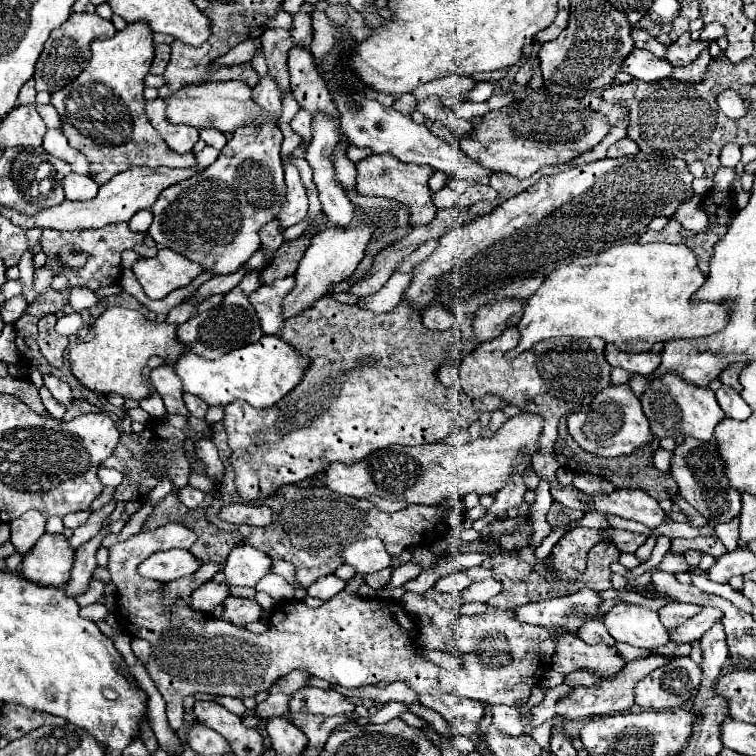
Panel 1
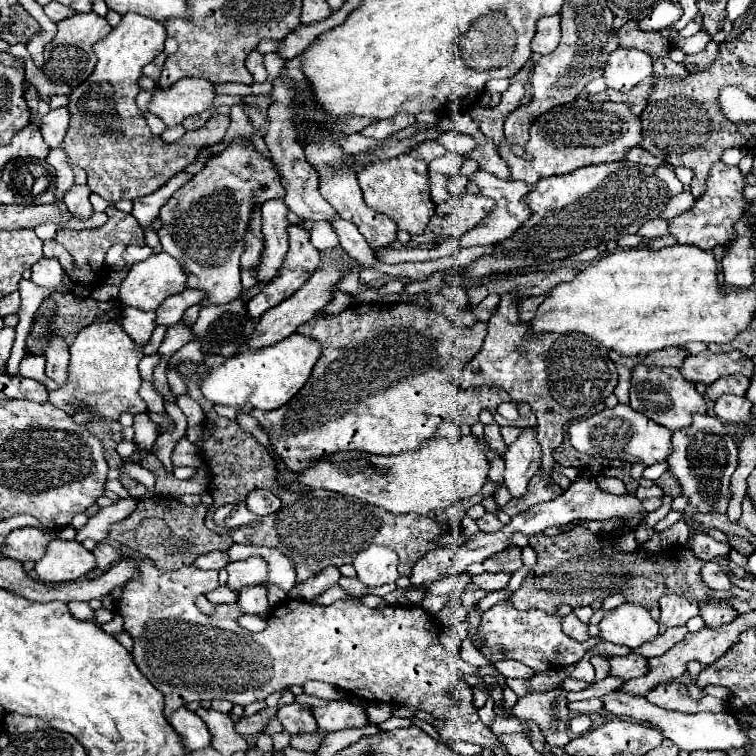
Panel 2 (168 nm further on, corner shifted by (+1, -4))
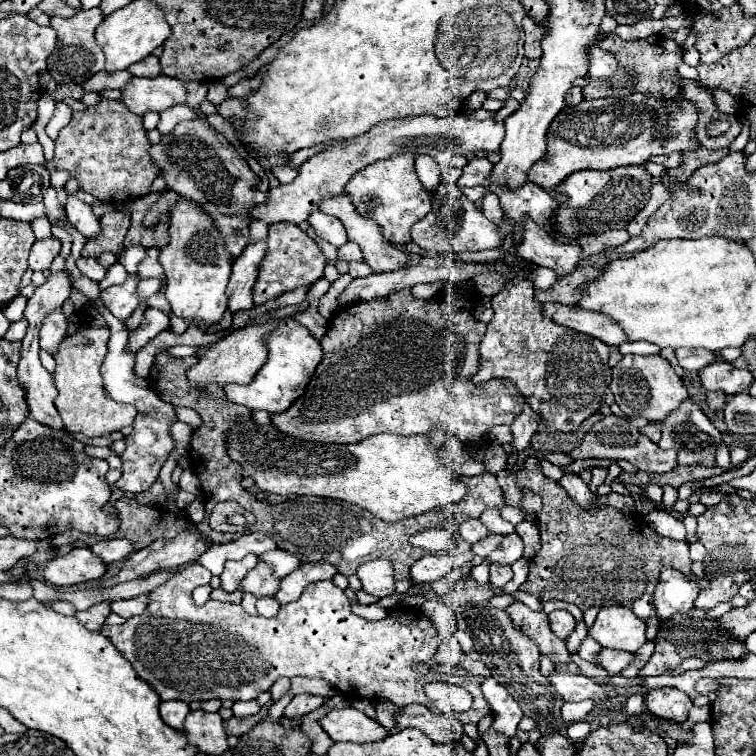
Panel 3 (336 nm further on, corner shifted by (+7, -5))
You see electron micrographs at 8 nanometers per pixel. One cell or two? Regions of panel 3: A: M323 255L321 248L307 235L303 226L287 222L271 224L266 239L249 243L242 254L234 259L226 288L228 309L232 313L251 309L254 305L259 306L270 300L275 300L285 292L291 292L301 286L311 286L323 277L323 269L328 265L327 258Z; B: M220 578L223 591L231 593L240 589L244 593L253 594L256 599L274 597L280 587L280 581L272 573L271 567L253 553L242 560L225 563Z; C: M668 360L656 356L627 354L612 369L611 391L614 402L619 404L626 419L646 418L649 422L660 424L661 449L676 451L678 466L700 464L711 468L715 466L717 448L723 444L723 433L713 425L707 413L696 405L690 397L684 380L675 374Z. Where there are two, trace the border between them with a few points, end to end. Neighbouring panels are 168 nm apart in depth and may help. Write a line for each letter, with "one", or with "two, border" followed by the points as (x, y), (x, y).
A: two, border (267, 238), (266, 253), (260, 263), (256, 281), (252, 288), (254, 304)
B: two, border (260, 561), (242, 578), (239, 585), (240, 588)
C: two, border (690, 398), (673, 410), (660, 424)

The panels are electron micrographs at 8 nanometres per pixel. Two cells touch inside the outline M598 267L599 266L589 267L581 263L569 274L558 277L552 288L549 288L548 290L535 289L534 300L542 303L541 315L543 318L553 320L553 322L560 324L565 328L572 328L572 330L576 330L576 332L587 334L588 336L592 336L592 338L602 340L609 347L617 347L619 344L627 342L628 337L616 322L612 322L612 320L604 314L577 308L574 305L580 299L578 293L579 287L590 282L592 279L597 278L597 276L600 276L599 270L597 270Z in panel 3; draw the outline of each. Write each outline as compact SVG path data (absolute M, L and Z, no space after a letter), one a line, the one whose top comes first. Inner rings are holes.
M581 263L569 274L558 277L552 288L548 290L535 289L534 300L540 303L552 301L574 305L580 299L579 287L600 276L598 267L589 267Z
M561 302L542 303L541 315L565 328L602 340L607 346L618 346L628 341L624 330L604 314L577 308Z

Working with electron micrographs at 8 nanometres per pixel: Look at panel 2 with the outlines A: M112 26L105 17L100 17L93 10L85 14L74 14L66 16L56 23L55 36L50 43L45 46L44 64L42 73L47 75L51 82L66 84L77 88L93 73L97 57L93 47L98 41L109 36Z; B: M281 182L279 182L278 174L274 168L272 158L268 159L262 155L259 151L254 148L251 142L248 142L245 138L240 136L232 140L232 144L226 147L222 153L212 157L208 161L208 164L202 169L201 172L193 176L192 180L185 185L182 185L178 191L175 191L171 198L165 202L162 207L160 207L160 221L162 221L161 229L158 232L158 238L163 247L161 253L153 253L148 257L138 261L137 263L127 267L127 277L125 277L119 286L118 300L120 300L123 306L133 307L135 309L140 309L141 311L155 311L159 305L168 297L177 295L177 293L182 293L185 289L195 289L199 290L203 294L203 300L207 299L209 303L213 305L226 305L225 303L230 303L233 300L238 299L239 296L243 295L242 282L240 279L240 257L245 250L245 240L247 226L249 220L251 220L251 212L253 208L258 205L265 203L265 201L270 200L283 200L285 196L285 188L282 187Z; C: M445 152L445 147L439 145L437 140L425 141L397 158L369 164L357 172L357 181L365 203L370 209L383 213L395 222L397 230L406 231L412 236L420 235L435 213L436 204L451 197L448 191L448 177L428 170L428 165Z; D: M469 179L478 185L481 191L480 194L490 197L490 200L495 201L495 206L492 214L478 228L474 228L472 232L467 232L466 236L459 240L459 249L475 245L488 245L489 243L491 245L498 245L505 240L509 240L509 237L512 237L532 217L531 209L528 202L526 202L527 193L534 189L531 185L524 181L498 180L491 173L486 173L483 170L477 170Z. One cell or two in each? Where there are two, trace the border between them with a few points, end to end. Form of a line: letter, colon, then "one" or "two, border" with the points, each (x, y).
A: one
B: two, border (162, 251), (164, 250), (177, 261), (185, 275), (184, 284), (186, 288)
C: two, border (428, 170), (427, 183), (430, 198), (436, 203)
D: one

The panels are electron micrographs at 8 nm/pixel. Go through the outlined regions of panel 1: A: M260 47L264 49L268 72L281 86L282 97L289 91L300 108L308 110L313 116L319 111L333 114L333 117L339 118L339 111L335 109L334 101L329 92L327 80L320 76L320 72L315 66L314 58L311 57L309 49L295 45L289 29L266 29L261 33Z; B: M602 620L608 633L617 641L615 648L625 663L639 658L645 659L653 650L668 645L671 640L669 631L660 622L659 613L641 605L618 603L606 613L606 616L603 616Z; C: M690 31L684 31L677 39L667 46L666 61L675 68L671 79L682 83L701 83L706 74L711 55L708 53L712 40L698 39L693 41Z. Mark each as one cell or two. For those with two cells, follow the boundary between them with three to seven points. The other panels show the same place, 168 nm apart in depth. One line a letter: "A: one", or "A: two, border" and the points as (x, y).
A: two, border (293, 43), (286, 54), (288, 88), (290, 90)
B: two, border (617, 643), (627, 642), (634, 646), (646, 648), (651, 652)
C: two, border (707, 49), (688, 64), (678, 65), (675, 68)

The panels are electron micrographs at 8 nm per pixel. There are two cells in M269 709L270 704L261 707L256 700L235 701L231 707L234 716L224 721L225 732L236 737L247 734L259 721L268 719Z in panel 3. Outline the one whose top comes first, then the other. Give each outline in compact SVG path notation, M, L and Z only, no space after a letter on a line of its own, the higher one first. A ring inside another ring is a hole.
M245 700L245 701L235 701L231 710L234 716L239 717L247 717L258 714L261 706L258 705L256 700Z
M270 704L262 706L258 714L253 716L237 717L233 716L229 720L224 721L225 732L227 735L240 737L243 734L247 734L247 731L252 730L253 726L259 724L259 721L268 719L268 710L270 709Z

